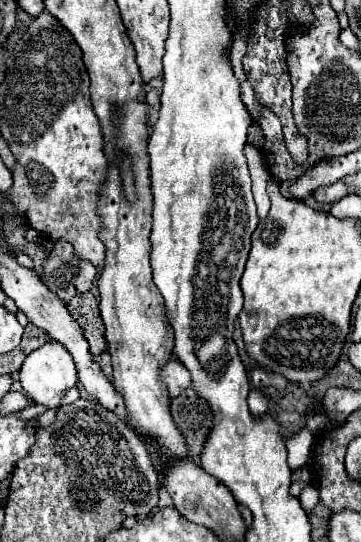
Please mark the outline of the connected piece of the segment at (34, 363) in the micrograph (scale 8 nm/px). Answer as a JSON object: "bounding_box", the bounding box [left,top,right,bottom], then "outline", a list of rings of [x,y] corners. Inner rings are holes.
{"bounding_box":[20,342,76,408],"outline":[[[46,342],[44,346],[36,348],[34,352],[30,352],[20,368],[20,384],[26,390],[26,394],[36,402],[36,404],[44,404],[48,408],[56,408],[60,406],[64,394],[76,386],[76,368],[74,368],[74,360],[70,356],[70,352],[58,344],[58,342]]]}

